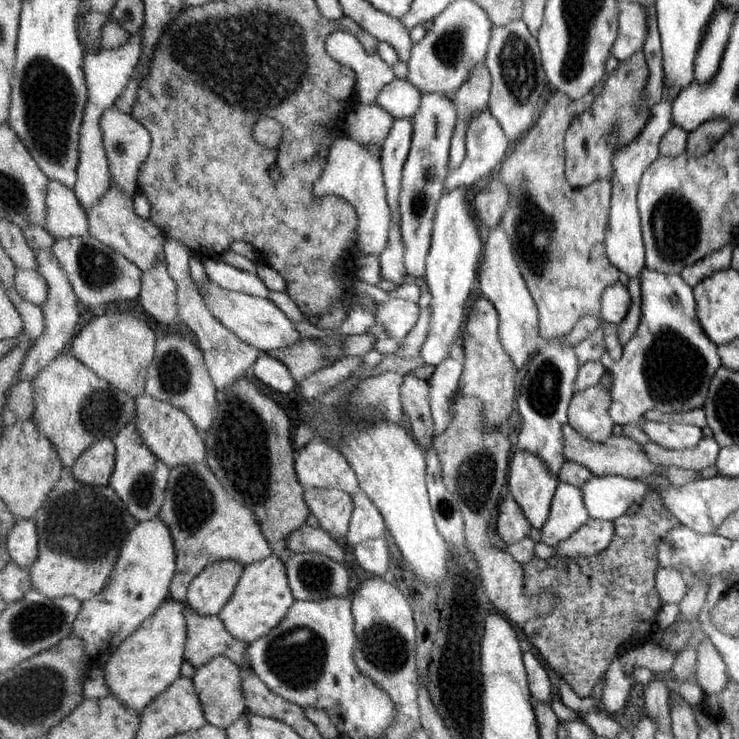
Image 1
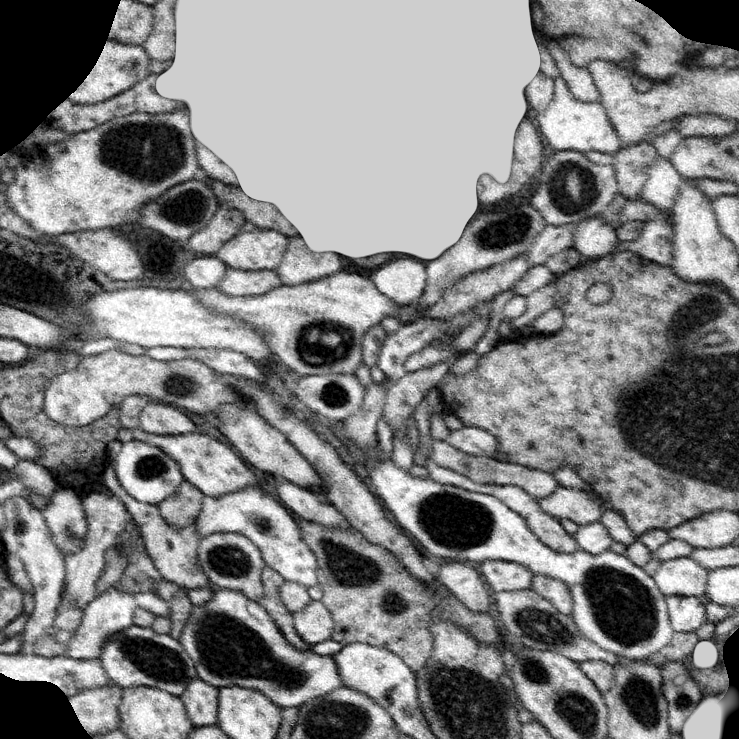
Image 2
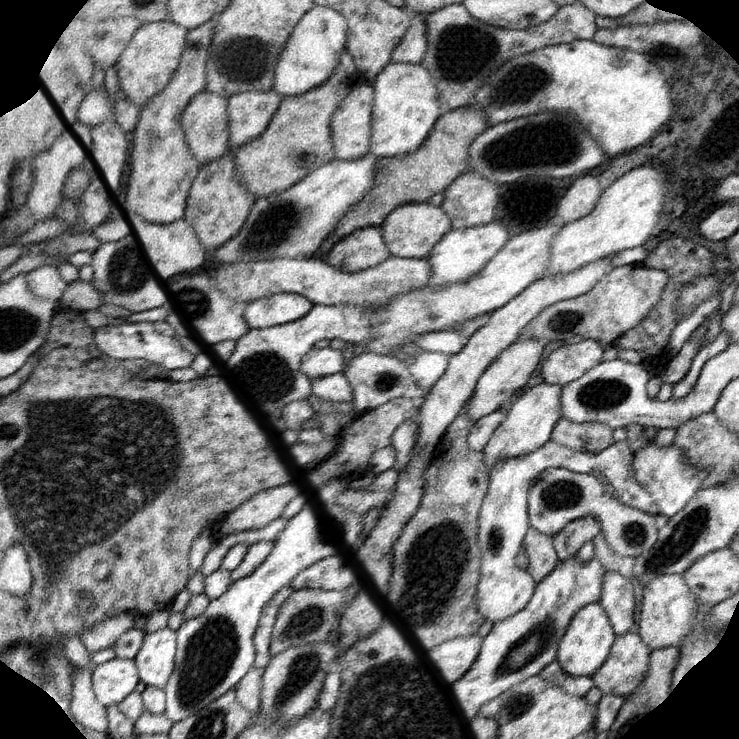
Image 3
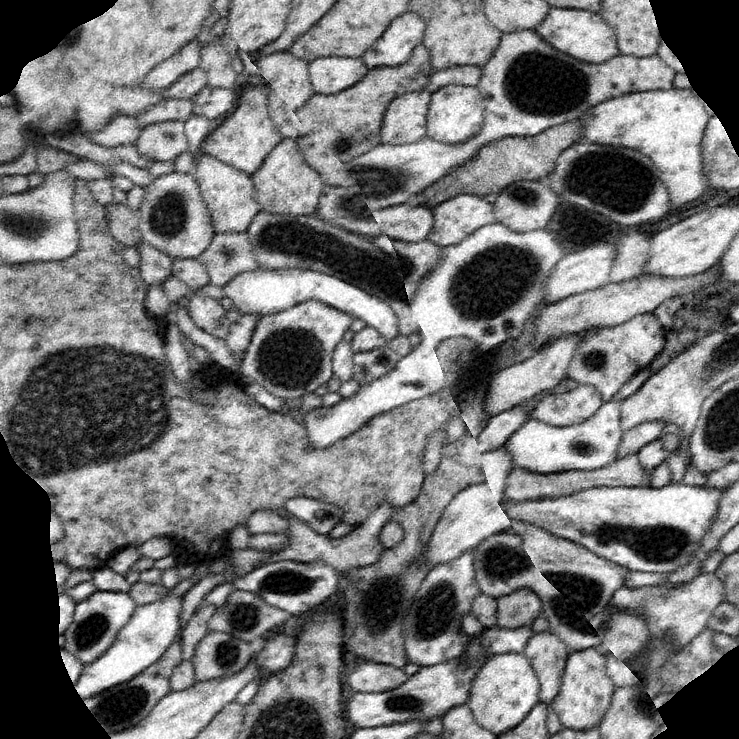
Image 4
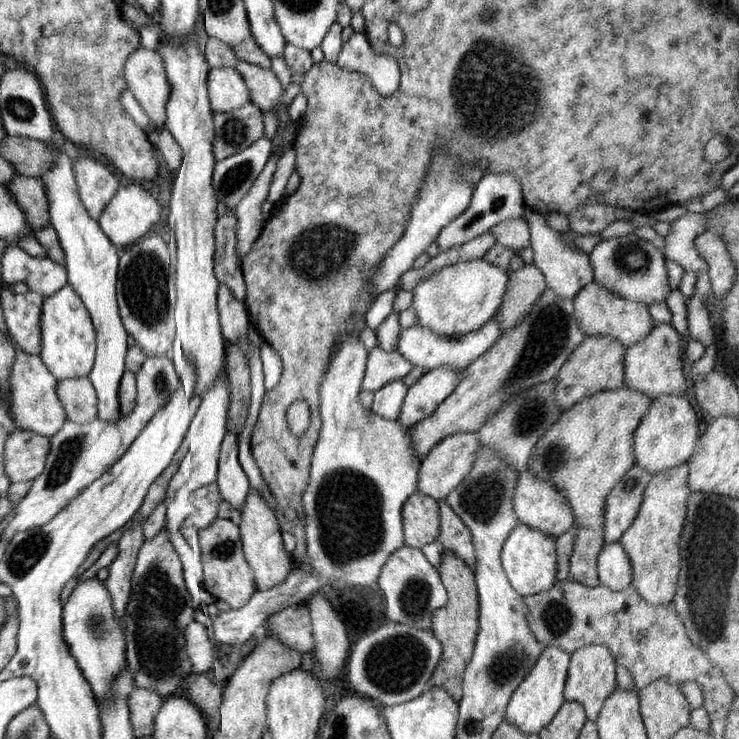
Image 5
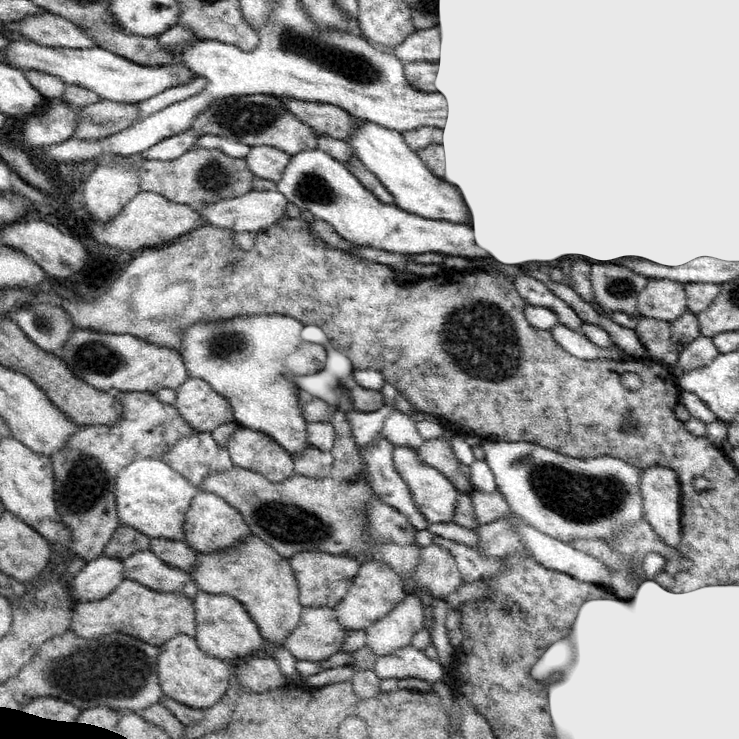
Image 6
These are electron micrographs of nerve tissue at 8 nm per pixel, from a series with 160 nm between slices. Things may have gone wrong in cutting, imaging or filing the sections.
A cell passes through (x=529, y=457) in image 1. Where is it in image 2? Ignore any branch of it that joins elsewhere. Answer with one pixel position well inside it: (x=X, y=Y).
(x=206, y=462)

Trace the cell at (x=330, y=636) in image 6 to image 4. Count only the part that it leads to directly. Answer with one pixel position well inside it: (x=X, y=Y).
(x=247, y=136)

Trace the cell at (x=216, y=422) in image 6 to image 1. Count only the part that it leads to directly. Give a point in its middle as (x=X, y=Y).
(x=332, y=508)

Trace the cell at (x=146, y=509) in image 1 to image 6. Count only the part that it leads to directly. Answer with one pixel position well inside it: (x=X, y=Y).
(x=141, y=566)

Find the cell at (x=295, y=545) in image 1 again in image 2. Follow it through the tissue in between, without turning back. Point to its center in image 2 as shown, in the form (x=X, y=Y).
(x=226, y=222)

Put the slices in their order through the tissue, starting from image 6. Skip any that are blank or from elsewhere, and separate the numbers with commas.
6, 5, 4, 3, 2, 1

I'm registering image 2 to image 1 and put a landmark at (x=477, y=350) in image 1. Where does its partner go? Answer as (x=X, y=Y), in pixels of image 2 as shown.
(x=335, y=475)

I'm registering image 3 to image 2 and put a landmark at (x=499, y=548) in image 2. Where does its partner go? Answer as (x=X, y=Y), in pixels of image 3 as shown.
(x=321, y=552)

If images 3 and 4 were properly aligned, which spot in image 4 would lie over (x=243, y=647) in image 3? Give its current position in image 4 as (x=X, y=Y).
(x=175, y=636)

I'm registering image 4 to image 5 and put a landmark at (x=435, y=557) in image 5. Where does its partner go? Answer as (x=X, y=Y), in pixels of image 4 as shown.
(x=487, y=187)

